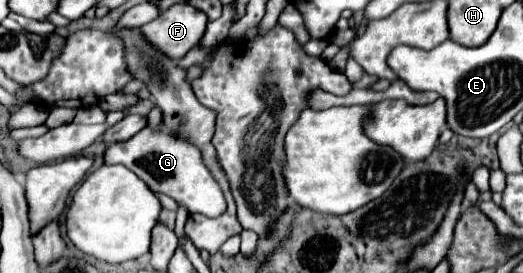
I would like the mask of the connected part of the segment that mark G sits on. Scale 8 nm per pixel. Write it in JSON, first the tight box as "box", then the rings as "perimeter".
{"box":[104,127,226,217],"perimeter":[[[146,127],[128,141],[114,143],[106,149],[104,155],[108,165],[120,163],[134,171],[154,193],[164,193],[172,197],[176,203],[186,207],[188,213],[200,213],[206,217],[220,217],[226,209],[226,199],[216,183],[214,175],[202,161],[200,149],[190,145],[190,141],[166,131],[166,129],[152,129]]]}

